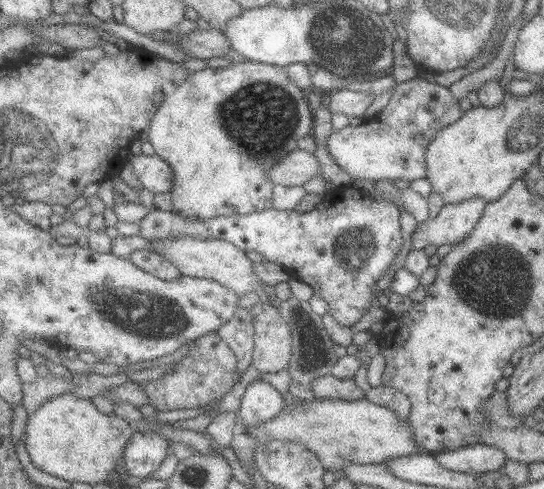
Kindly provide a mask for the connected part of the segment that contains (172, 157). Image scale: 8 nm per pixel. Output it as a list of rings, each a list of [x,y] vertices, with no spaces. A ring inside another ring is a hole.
[[[239,59],[233,61],[226,68],[210,69],[206,67],[198,72],[192,72],[175,93],[171,93],[170,96],[165,97],[148,130],[148,141],[153,145],[155,153],[166,159],[174,167],[176,182],[174,190],[170,193],[171,204],[173,206],[173,210],[171,211],[186,218],[204,220],[221,216],[236,216],[237,214],[247,215],[273,208],[272,197],[275,183],[268,179],[266,173],[272,165],[280,164],[285,160],[291,150],[299,147],[297,145],[299,139],[312,136],[313,121],[315,121],[314,111],[306,95],[306,91],[301,90],[294,81],[291,81],[287,66],[281,67],[260,61]]]

